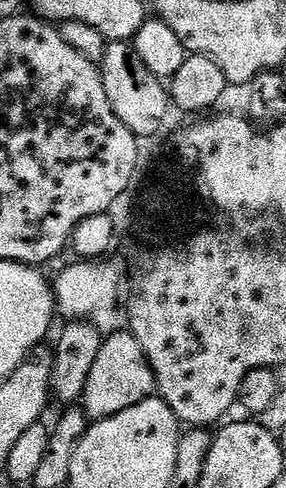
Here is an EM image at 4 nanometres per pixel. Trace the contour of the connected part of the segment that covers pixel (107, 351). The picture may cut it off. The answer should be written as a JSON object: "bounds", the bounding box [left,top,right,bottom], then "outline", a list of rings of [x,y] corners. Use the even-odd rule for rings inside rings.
{"bounds":[82,331,157,422],"outline":[[[112,331],[104,337],[104,346],[98,351],[98,359],[94,359],[94,368],[84,388],[82,408],[93,422],[126,411],[157,392],[156,376],[138,339],[130,331],[120,332]]]}

